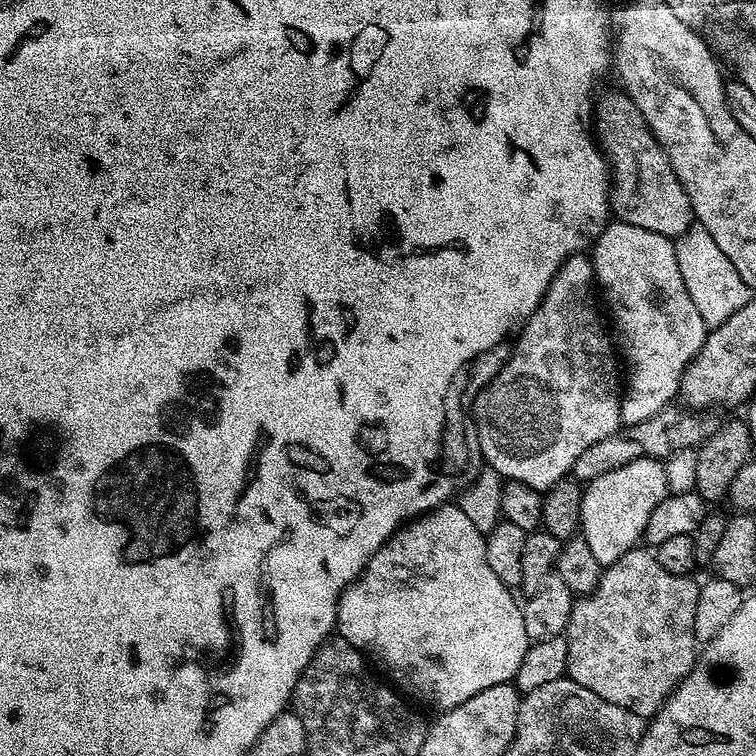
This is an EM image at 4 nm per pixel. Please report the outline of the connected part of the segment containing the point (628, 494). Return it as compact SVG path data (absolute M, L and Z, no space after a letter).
M649 456L634 458L634 462L626 462L626 466L618 466L618 470L609 470L583 485L579 535L602 566L618 562L622 554L641 543L654 506L668 495L663 463Z

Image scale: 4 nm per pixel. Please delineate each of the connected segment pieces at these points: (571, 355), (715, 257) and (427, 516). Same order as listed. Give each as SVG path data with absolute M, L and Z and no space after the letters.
M584 254L569 256L558 270L556 277L550 282L542 302L536 307L532 317L524 323L523 328L515 337L514 347L511 349L508 359L504 361L504 365L498 370L498 374L493 380L476 396L476 401L472 404L471 414L476 427L476 441L480 444L480 455L483 463L489 468L498 470L498 474L504 480L517 480L537 490L553 488L558 481L565 479L571 473L574 462L578 462L578 454L582 454L584 450L594 446L594 442L602 442L602 438L619 433L622 427L620 422L622 372L618 367L618 356L614 351L613 337L610 335L609 329L608 332L604 329L604 324L600 321L599 314L596 313L596 296L598 300L598 292L594 287L591 259Z
M689 228L675 241L675 245L678 270L682 270L682 282L686 282L686 290L690 290L690 299L694 301L698 314L702 314L705 329L718 327L722 322L726 322L726 318L730 318L730 314L735 314L737 310L742 310L742 306L746 306L746 282L742 282L738 270L734 270L734 262L730 262L730 258L726 258L726 254L718 250L718 242L710 238L705 228Z
M445 502L439 508L433 508L431 512L426 512L423 516L407 521L373 554L356 581L348 585L344 589L344 593L340 595L335 626L339 639L350 642L369 657L377 656L392 671L391 683L401 693L407 694L409 697L417 696L418 699L433 704L436 710L453 708L466 702L466 698L474 698L474 694L478 694L482 690L490 690L490 686L515 681L518 666L522 666L522 658L526 658L526 650L530 641L526 634L524 609L518 600L516 604L515 598L512 597L515 596L513 589L498 582L498 574L494 574L494 570L490 570L490 562L486 562L485 539L485 533L480 532L478 526L474 526L474 522L470 522L470 518L466 518L466 514L462 514L459 503Z

